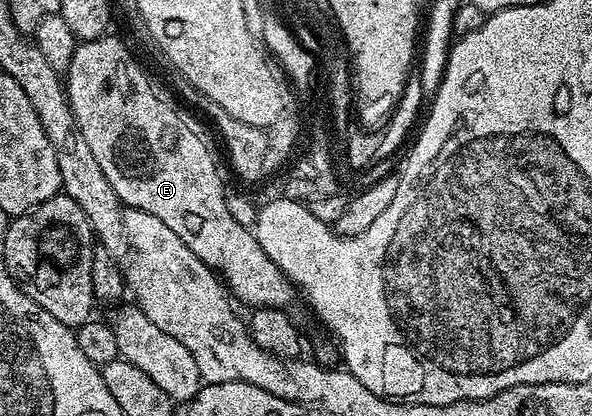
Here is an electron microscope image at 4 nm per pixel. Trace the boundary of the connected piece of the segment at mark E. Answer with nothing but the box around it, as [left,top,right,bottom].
[65,33,297,308]

